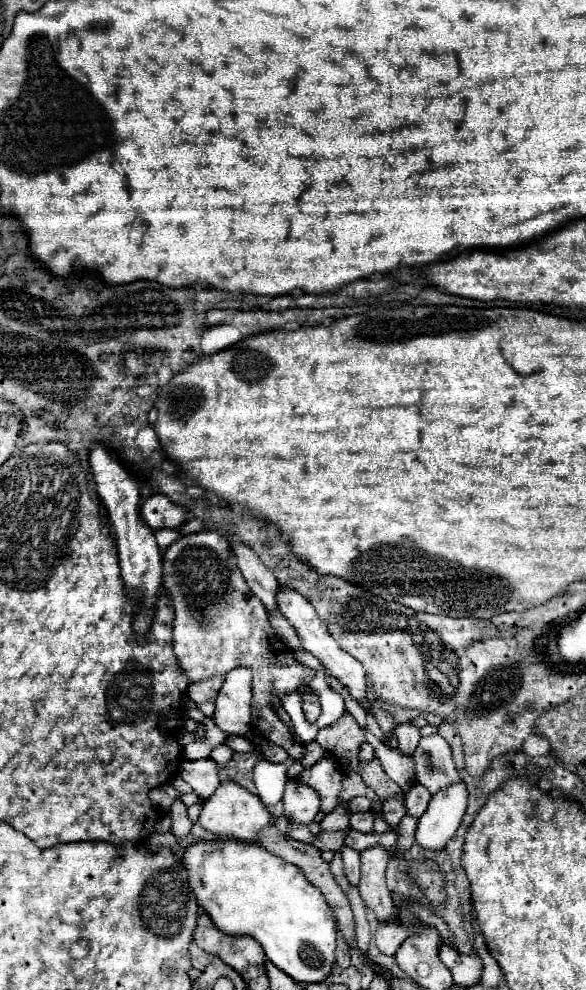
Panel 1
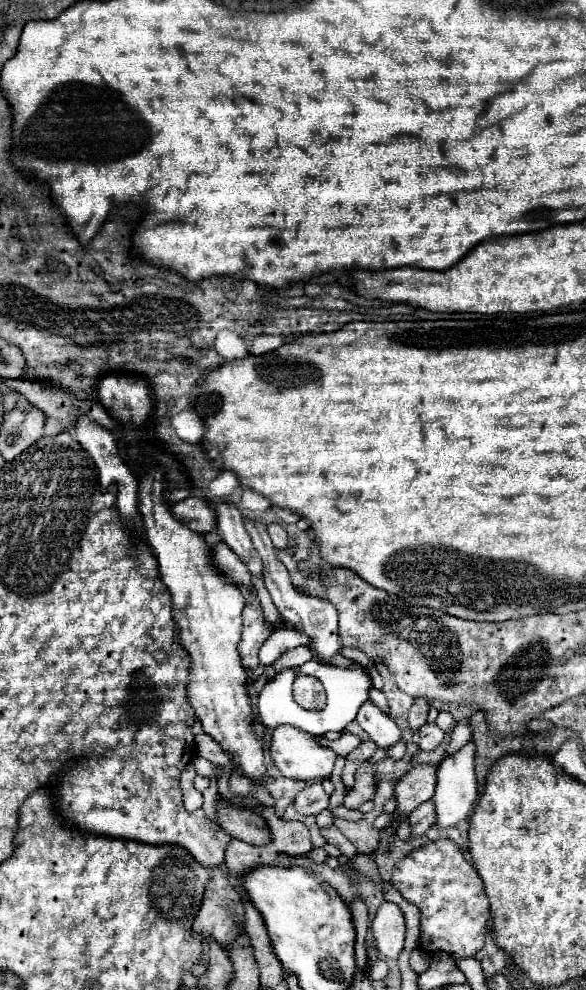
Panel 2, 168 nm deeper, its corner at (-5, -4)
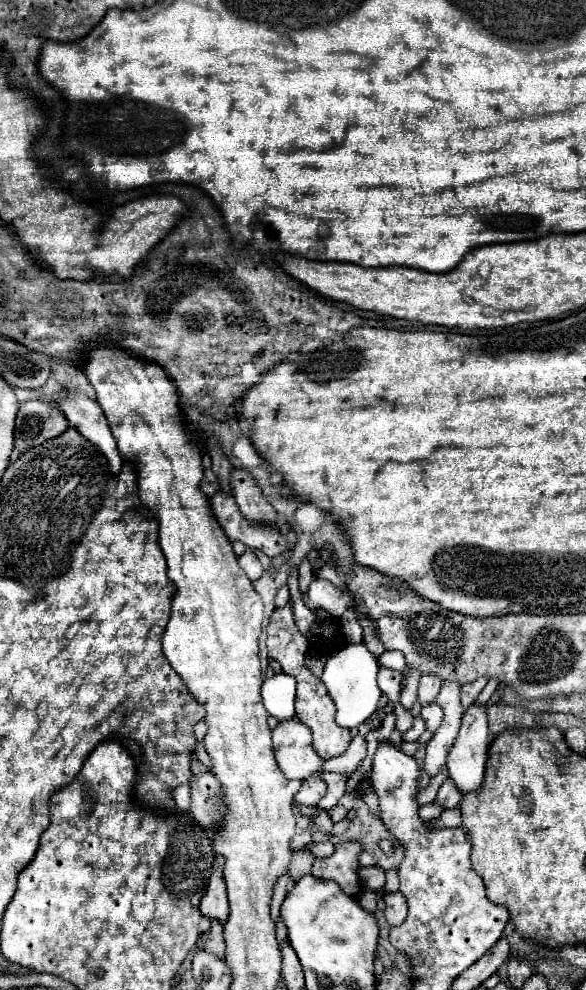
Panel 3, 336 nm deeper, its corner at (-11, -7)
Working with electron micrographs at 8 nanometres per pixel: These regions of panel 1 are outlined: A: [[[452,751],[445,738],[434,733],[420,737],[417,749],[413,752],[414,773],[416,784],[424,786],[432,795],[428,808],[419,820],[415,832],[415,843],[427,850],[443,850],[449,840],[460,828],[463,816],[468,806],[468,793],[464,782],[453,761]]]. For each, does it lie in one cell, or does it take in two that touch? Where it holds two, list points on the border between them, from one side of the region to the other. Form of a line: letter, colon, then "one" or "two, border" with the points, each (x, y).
A: two, border (460, 781), (448, 785), (432, 795)

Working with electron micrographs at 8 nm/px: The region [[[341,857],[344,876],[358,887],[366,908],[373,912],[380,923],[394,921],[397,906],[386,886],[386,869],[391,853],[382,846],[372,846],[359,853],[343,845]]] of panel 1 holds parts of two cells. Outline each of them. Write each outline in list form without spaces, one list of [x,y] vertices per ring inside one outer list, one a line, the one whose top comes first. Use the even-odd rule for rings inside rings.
[[[343,845],[341,857],[344,865],[344,876],[353,886],[358,887],[360,881],[360,853]]]
[[[372,846],[360,853],[360,881],[358,890],[368,910],[377,917],[378,922],[394,921],[397,915],[397,906],[393,903],[392,892],[386,886],[386,869],[391,853],[382,846]]]

